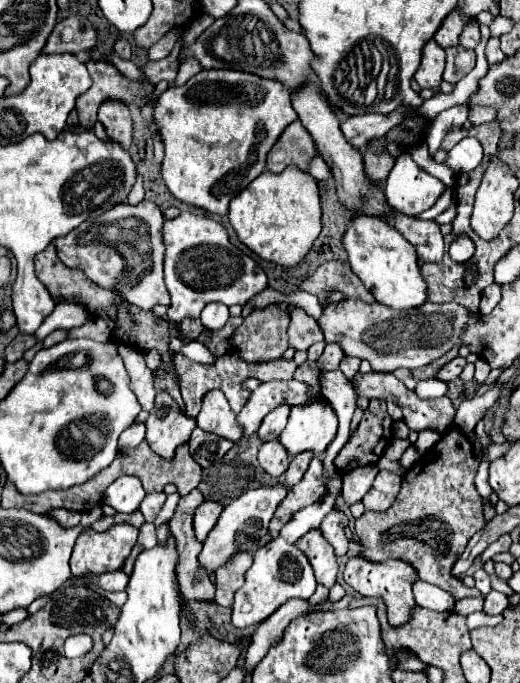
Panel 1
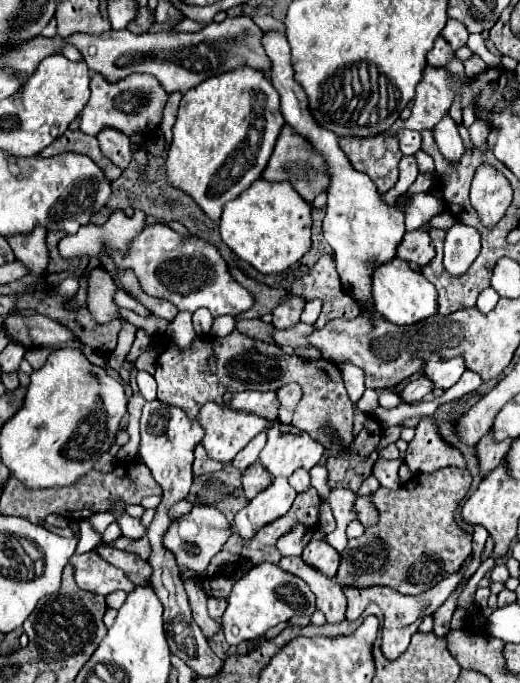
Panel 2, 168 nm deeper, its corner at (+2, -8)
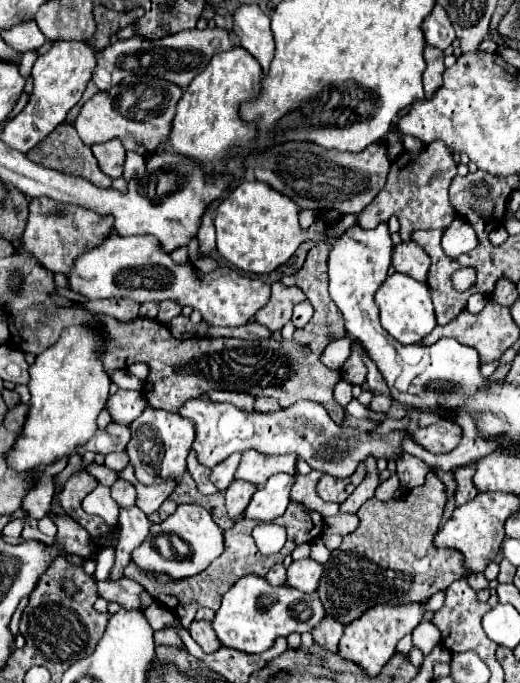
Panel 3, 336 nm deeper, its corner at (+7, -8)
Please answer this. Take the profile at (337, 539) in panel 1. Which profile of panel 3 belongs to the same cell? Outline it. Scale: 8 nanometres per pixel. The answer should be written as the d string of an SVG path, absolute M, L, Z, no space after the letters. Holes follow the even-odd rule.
M304 558L304 560L296 560L288 566L288 580L286 584L310 594L318 588L320 576L322 576L324 564L312 560L312 558Z

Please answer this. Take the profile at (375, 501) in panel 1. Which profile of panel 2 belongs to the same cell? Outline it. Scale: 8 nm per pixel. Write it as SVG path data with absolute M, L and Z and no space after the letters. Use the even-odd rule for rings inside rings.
M363 496L363 498L357 498L355 500L355 514L357 514L357 520L367 528L367 526L375 526L375 522L379 520L379 514L375 510L375 506L371 504L369 500L371 496Z

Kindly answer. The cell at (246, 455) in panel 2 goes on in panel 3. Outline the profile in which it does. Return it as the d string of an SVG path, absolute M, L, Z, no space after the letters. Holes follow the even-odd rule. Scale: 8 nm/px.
M236 452L234 456L228 456L222 464L218 464L218 466L212 468L210 480L216 484L218 490L226 490L226 488L230 486L230 482L234 480L234 474L236 474L236 470L238 470L240 458L242 458L242 454Z

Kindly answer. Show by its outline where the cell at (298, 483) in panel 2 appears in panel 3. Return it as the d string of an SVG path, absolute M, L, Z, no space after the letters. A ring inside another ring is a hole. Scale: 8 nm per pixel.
M312 470L310 474L296 474L294 476L294 486L292 486L292 500L306 504L306 508L312 508L316 512L320 512L324 518L326 516L334 516L340 510L340 504L326 504L318 492L316 492L316 482L320 480L322 472Z

